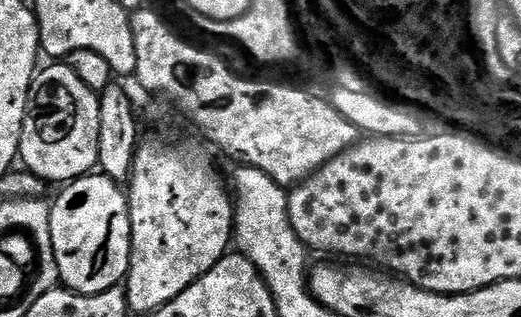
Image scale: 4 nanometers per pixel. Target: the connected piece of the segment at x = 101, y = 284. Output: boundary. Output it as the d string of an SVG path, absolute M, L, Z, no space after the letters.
M93 172L67 183L51 203L50 237L60 281L75 294L101 294L117 289L128 277L132 225L128 196L121 183L103 172Z

